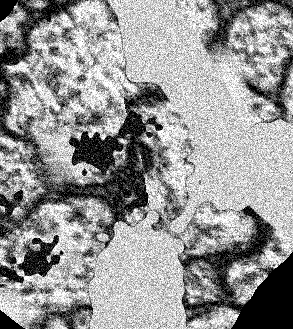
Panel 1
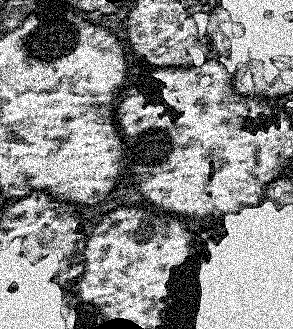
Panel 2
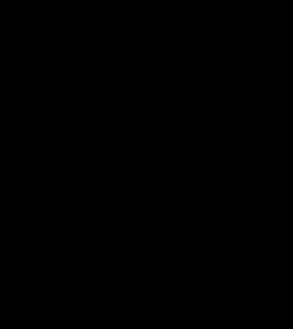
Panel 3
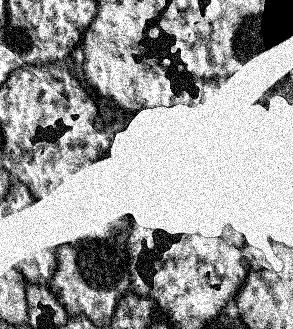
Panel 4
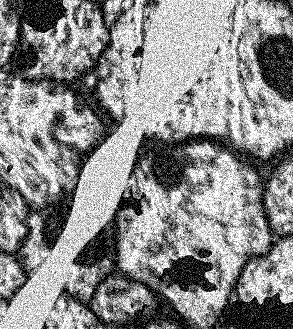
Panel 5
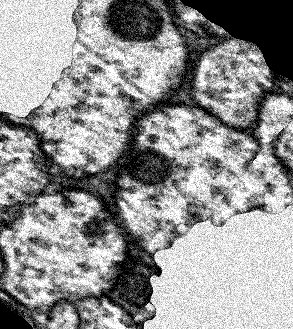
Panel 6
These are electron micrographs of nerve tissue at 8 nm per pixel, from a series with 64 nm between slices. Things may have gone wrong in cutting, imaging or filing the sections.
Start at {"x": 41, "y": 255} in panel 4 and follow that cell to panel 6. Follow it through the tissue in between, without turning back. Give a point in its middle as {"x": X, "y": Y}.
{"x": 103, "y": 324}

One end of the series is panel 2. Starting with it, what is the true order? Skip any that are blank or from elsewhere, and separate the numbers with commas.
2, 6, 1, 5, 4

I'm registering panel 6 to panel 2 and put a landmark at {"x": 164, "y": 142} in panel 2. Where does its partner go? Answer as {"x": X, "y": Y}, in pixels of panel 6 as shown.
{"x": 162, "y": 170}

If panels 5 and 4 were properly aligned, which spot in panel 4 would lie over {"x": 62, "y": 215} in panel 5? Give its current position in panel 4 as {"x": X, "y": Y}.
{"x": 98, "y": 251}

